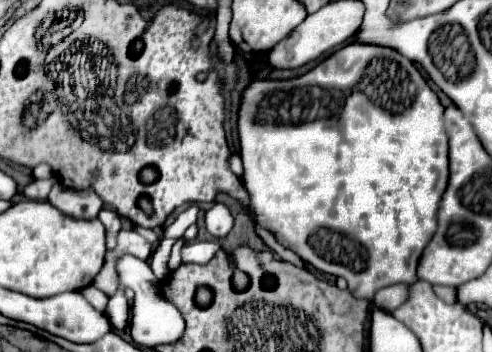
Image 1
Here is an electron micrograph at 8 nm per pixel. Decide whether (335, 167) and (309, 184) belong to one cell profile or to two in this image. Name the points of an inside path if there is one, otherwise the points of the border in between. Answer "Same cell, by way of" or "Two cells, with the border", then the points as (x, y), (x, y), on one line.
Same cell, by way of (321, 170)

